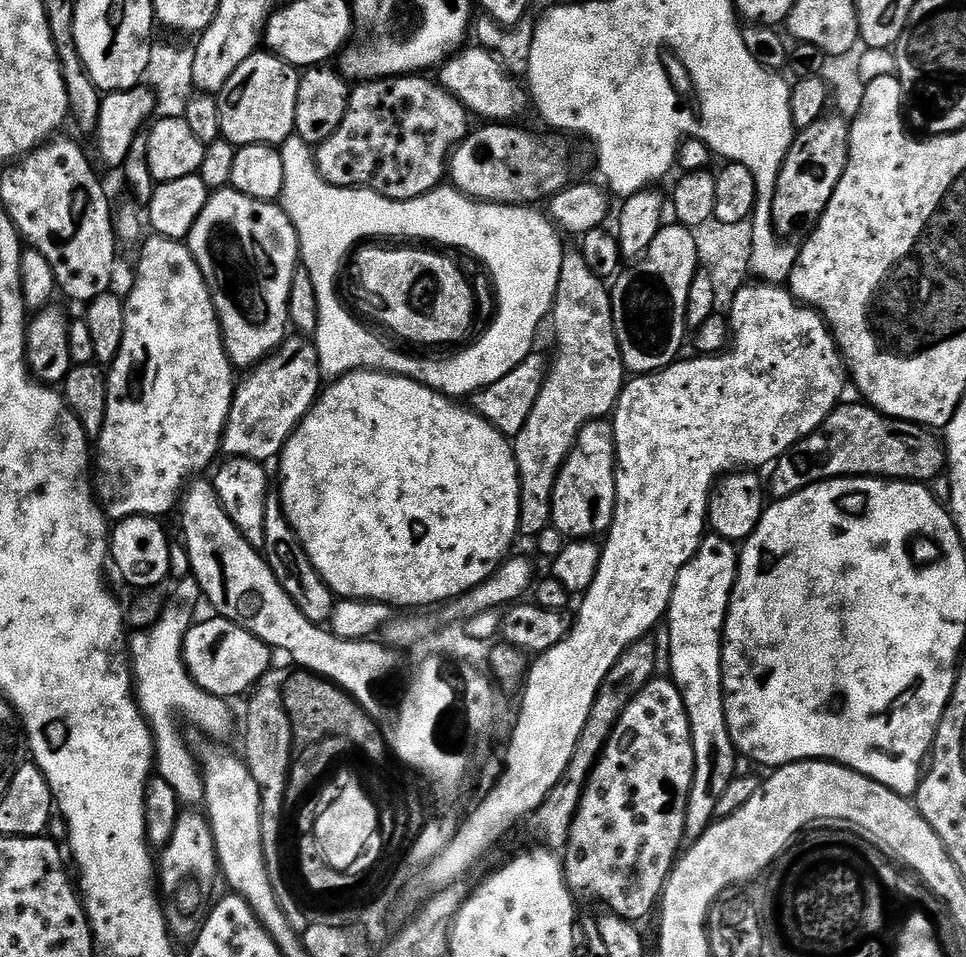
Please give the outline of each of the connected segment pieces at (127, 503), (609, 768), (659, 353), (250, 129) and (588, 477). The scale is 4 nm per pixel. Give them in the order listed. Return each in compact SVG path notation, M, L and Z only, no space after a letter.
M152 234L143 244L136 264L136 281L124 300L126 334L122 334L122 346L106 372L106 422L98 437L100 449L94 452L96 499L112 522L127 516L164 518L179 505L189 481L199 477L203 473L200 471L221 455L232 393L238 383L224 345L212 291L187 243Z
M671 679L649 680L626 706L626 710L622 710L606 742L604 753L584 787L576 817L570 826L562 859L564 875L573 893L589 892L590 895L605 900L611 909L633 922L640 922L643 916L648 916L651 912L653 915L664 895L672 865L681 855L685 843L686 814L695 765L690 722L682 694Z
M683 222L665 223L660 229L654 242L635 261L633 268L628 268L616 280L616 288L611 289L612 313L616 319L617 329L620 331L620 346L624 349L627 367L633 373L659 372L678 360L679 353L684 348L684 339L688 336L690 325L688 322L688 303L690 302L690 286L694 282L696 273L701 267L701 241L697 233Z
M257 50L234 74L230 74L230 82L220 89L218 99L222 110L222 136L231 144L271 144L283 145L283 140L290 137L296 131L296 111L298 110L298 86L301 73L297 65L288 63L275 52Z
M607 419L592 420L578 434L552 495L552 519L564 538L596 538L607 533L616 513L616 435Z

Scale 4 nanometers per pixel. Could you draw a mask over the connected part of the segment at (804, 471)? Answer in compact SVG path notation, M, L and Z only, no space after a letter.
M871 402L841 403L820 428L801 438L775 462L771 469L771 495L776 498L790 496L810 482L849 474L879 474L885 478L911 478L916 482L928 482L931 476L938 475L946 468L945 441L941 433L939 436L928 424L931 423L892 416Z

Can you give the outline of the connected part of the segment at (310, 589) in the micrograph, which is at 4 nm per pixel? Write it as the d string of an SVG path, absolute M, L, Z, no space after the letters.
M276 498L269 499L266 506L266 526L264 527L262 551L268 565L274 570L278 582L282 582L286 594L290 594L290 598L294 598L294 602L300 607L302 614L306 614L308 620L328 622L333 619L332 600L334 601L334 593L310 562L298 534L286 518L284 507Z

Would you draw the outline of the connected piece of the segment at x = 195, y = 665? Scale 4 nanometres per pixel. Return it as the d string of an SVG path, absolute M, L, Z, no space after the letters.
M213 615L213 620L193 623L184 636L184 660L192 679L196 681L213 698L228 698L224 696L240 696L251 693L259 680L273 667L273 649L269 648L262 638L250 634L241 624L235 624L224 619L223 616Z

